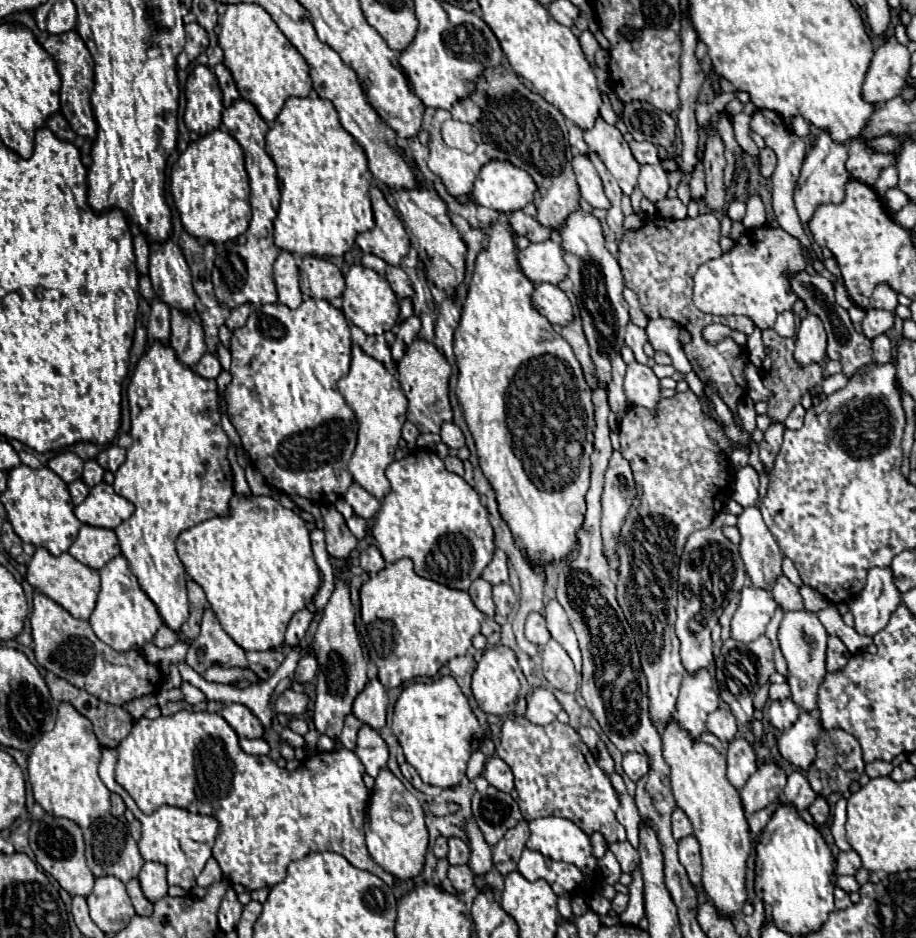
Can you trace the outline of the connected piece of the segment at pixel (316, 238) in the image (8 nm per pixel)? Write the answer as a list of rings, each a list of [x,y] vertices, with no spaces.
[[[287,98],[273,128],[267,132],[267,154],[277,166],[281,180],[281,206],[273,222],[275,244],[281,250],[301,256],[343,256],[355,244],[357,234],[375,226],[369,188],[371,172],[365,150],[339,124],[339,116],[331,100],[323,98]]]

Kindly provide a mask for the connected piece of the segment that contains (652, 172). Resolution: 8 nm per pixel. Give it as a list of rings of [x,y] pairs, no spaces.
[[[645,164],[639,172],[639,188],[651,202],[659,202],[667,196],[669,180],[667,172],[659,164]]]

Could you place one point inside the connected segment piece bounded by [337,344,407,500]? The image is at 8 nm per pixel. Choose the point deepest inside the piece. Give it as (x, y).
(380, 408)

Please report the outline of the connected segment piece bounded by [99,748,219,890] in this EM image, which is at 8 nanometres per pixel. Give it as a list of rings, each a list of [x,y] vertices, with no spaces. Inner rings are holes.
[[[103,748],[103,758],[99,764],[99,776],[105,782],[105,786],[112,793],[119,794],[125,800],[126,807],[135,814],[135,818],[143,824],[143,834],[139,840],[139,850],[145,860],[151,862],[161,862],[167,866],[167,882],[173,886],[181,886],[185,890],[191,890],[195,886],[197,876],[201,874],[205,862],[211,858],[211,848],[215,844],[215,838],[219,834],[219,822],[213,816],[203,816],[203,814],[191,814],[189,810],[177,808],[177,806],[161,806],[153,814],[143,814],[134,800],[128,795],[115,778],[113,778],[113,768],[117,764],[117,752],[111,748]]]

